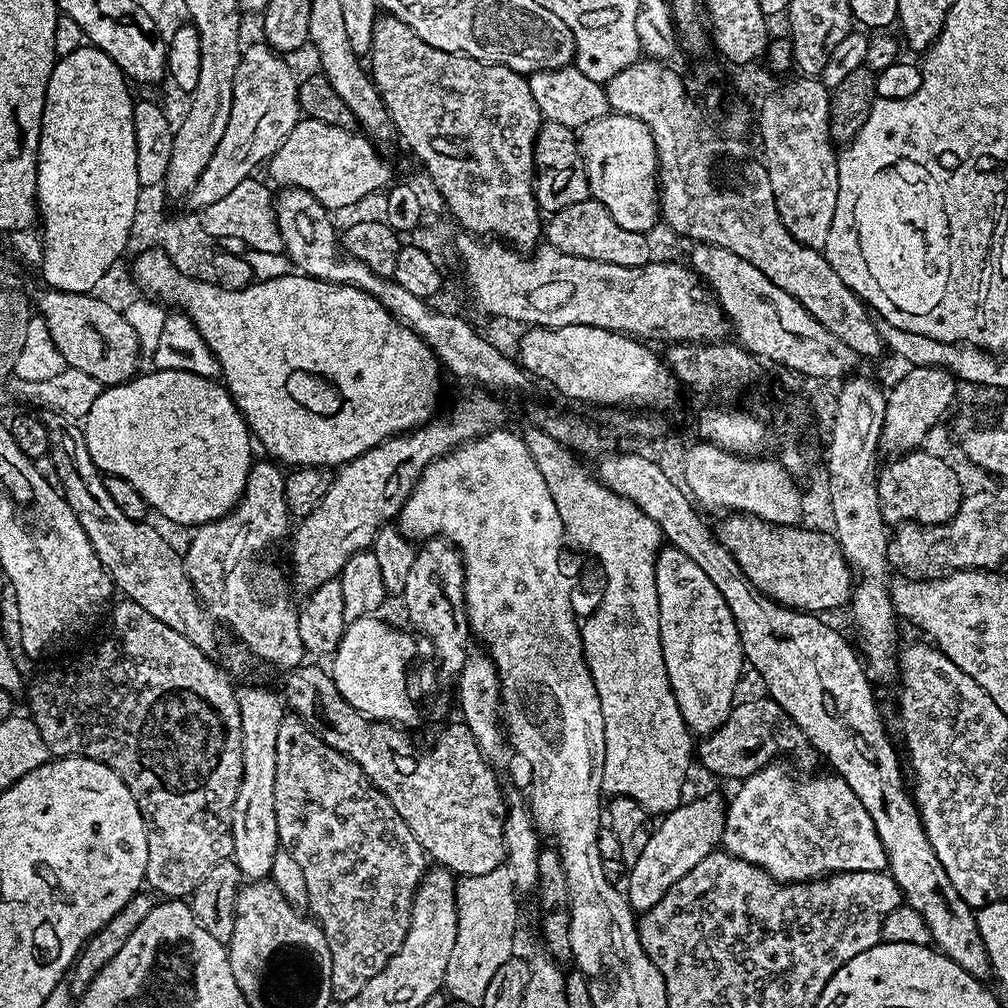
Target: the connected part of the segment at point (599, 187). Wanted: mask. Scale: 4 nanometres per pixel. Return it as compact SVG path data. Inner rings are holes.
M609 114L598 118L594 122L590 122L584 128L579 129L578 139L580 141L580 153L584 159L586 166L586 174L590 182L590 190L592 191L591 199L597 200L602 206L606 206L606 210L610 210L610 218L614 218L614 222L618 222L618 226L623 226L625 230L634 230L645 234L651 233L651 228L655 226L656 220L661 219L660 215L660 186L658 183L658 165L656 162L656 147L654 146L654 138L650 134L650 130L646 126L646 122L642 122L638 118L630 118L629 116L621 116L619 114Z

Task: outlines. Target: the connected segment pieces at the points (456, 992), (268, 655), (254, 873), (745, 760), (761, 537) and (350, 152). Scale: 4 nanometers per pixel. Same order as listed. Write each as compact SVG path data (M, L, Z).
M501 866L490 870L490 874L478 874L477 876L466 876L455 881L456 890L456 908L457 908L457 940L454 942L454 950L450 953L450 962L446 968L444 985L447 995L454 1001L461 1000L464 1004L479 1005L482 997L486 994L486 986L490 986L490 978L494 978L494 974L498 974L498 968L506 961L513 959L512 943L516 940L516 899L517 893L512 882L512 875L508 873L507 867Z
M271 459L253 463L239 502L222 518L199 525L193 531L196 533L188 544L188 553L185 551L182 556L186 574L212 619L225 629L228 627L251 655L253 652L258 659L277 664L280 670L298 668L306 660L298 632L297 605L284 597L282 585L264 581L264 568L260 565L260 555L290 532L284 478L281 465Z
M240 688L236 697L242 720L242 778L232 811L232 854L245 881L271 877L271 867L280 848L278 818L274 814L274 770L278 766L278 726L286 714L279 691Z
M760 694L757 700L743 700L733 704L732 712L726 718L726 722L718 726L718 730L714 730L699 741L698 764L700 760L706 771L713 772L716 776L725 776L728 780L736 780L735 782L742 782L746 777L753 776L758 769L769 767L775 761L772 760L775 756L793 756L804 767L801 769L811 769L808 767L818 760L818 753L806 738L806 734L802 734L800 727L792 721L790 714L786 714L786 710L778 706L778 702L764 694Z
M728 514L724 518L720 528L718 527L720 542L736 559L738 566L742 566L748 583L753 588L763 592L781 606L813 614L824 614L827 608L849 603L854 583L852 569L849 568L840 549L840 543L831 531L815 532L812 528L804 528L805 526L767 524L757 516L743 514Z
M301 118L267 161L266 169L280 186L306 190L323 208L352 208L371 192L387 189L393 179L387 162L376 153L375 147L377 145L359 131L342 130L326 122Z

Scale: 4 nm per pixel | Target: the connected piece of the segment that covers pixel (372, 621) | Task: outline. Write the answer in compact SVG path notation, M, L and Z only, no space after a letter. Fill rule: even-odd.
M375 615L363 616L361 620L351 621L345 627L344 636L330 660L330 675L342 698L346 698L354 710L363 712L372 720L387 720L390 716L404 716L404 656L408 656L408 652L418 652L418 644L412 641L411 631L399 632L386 621L376 619L380 618Z

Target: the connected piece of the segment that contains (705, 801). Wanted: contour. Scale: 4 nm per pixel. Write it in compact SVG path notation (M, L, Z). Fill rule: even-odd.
M712 792L697 800L681 803L679 808L667 813L664 820L649 835L646 850L638 857L638 862L629 867L628 888L624 893L629 907L638 914L652 909L666 894L666 890L678 878L691 870L702 858L709 856L721 843L724 834L724 819L728 814L725 797Z

